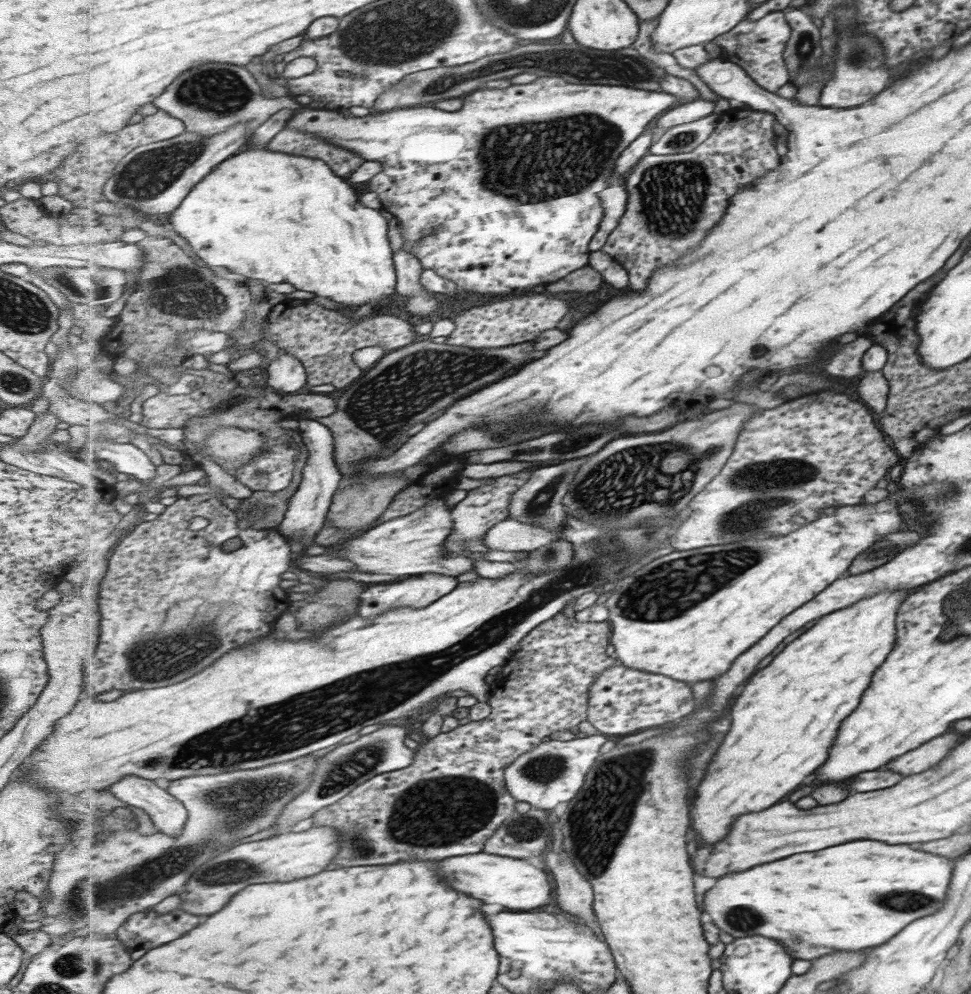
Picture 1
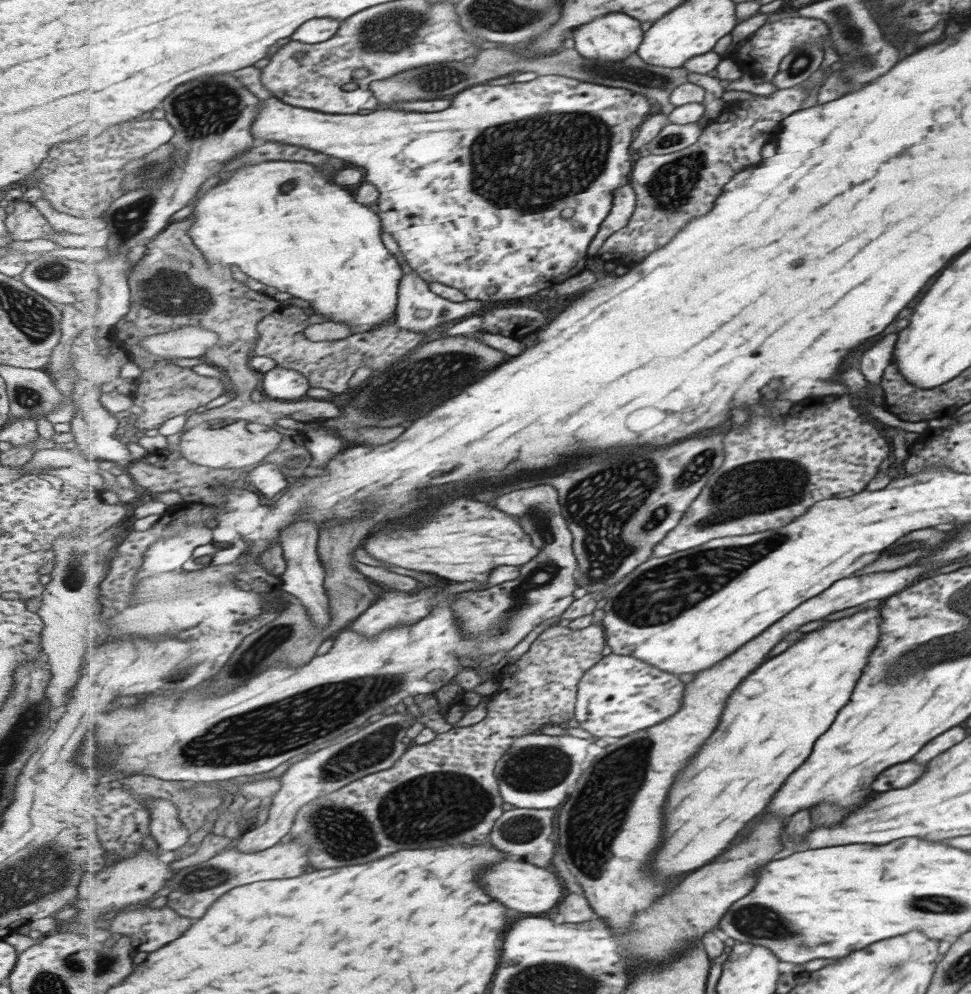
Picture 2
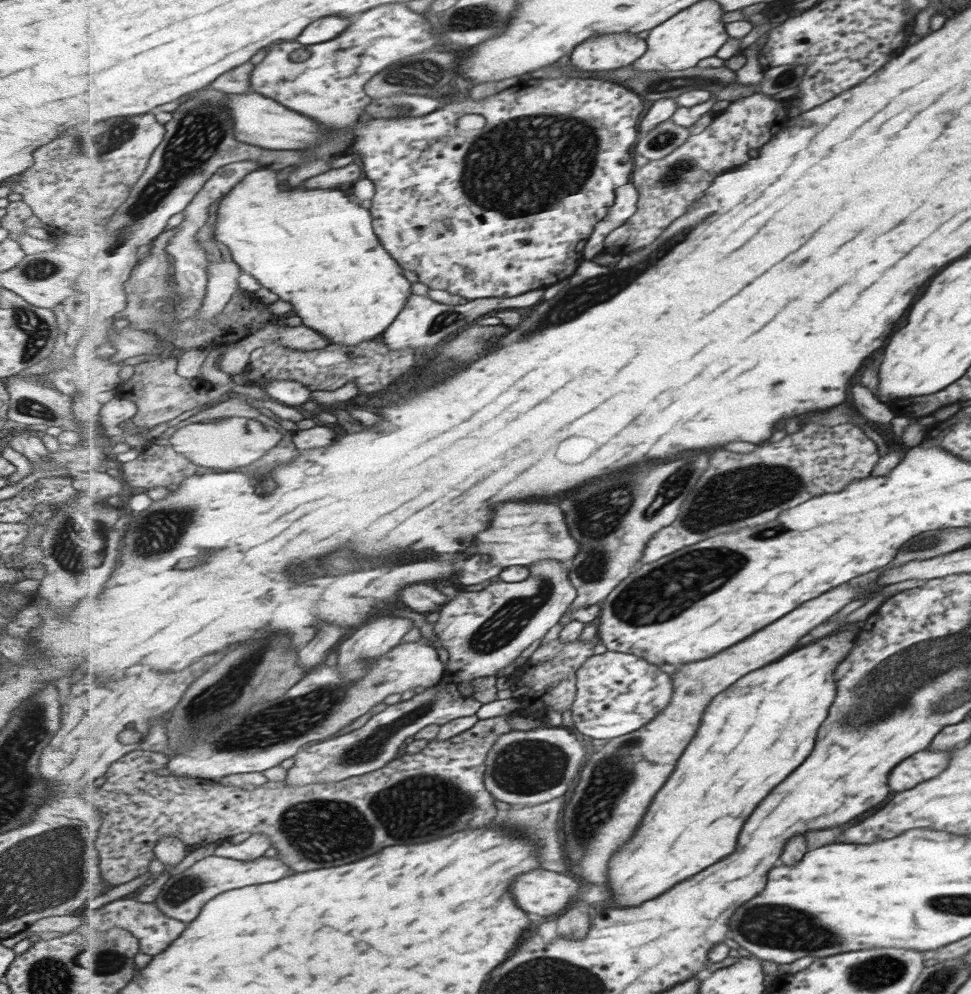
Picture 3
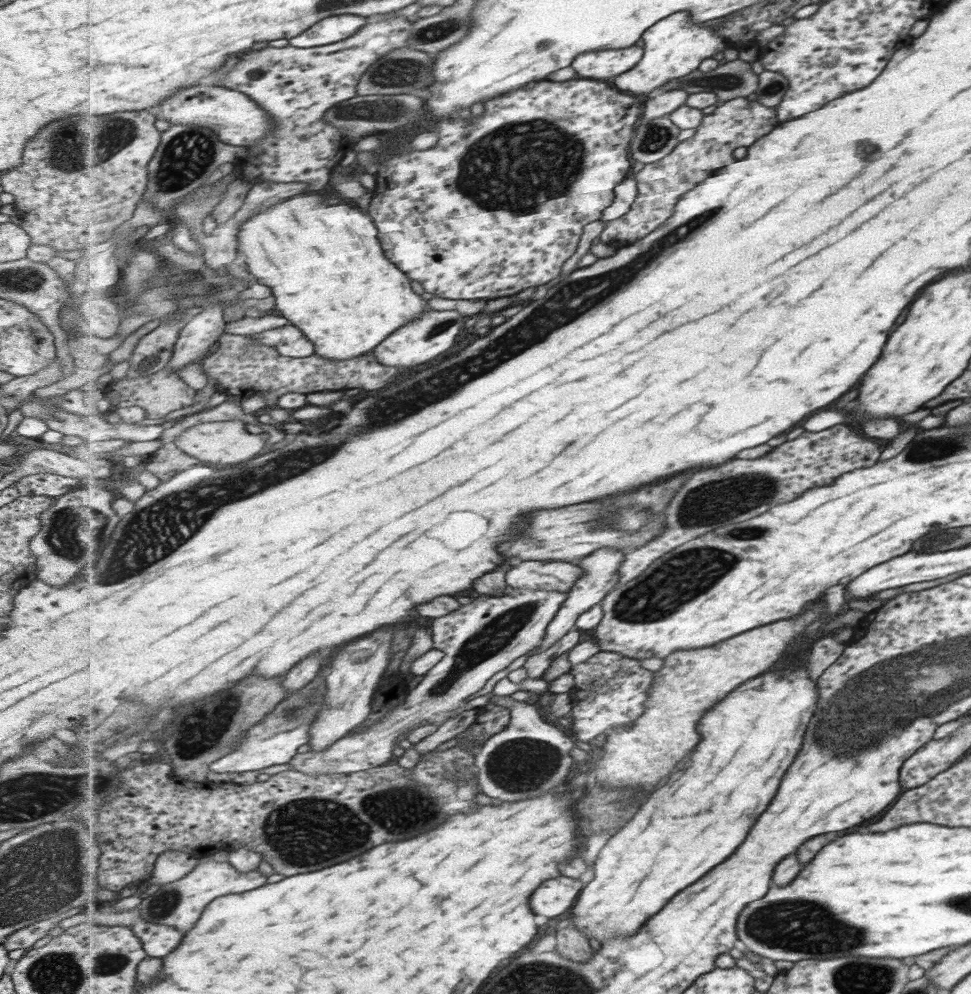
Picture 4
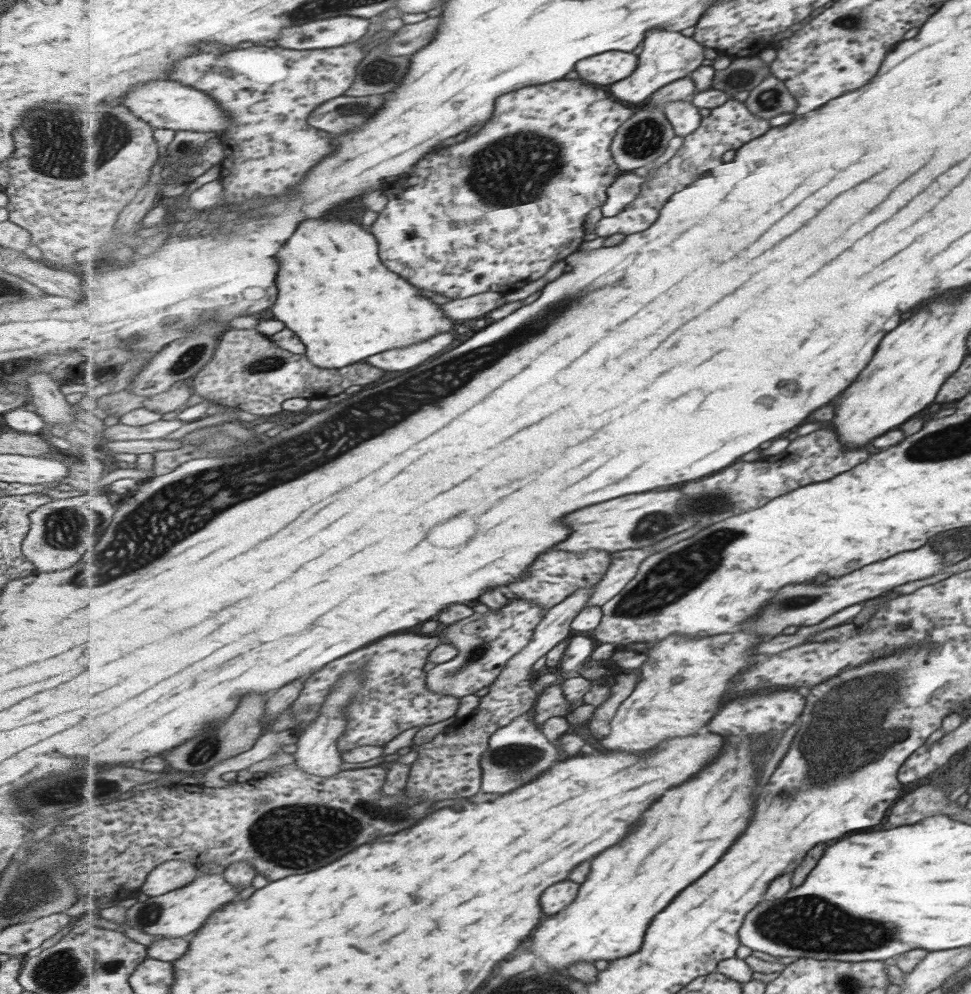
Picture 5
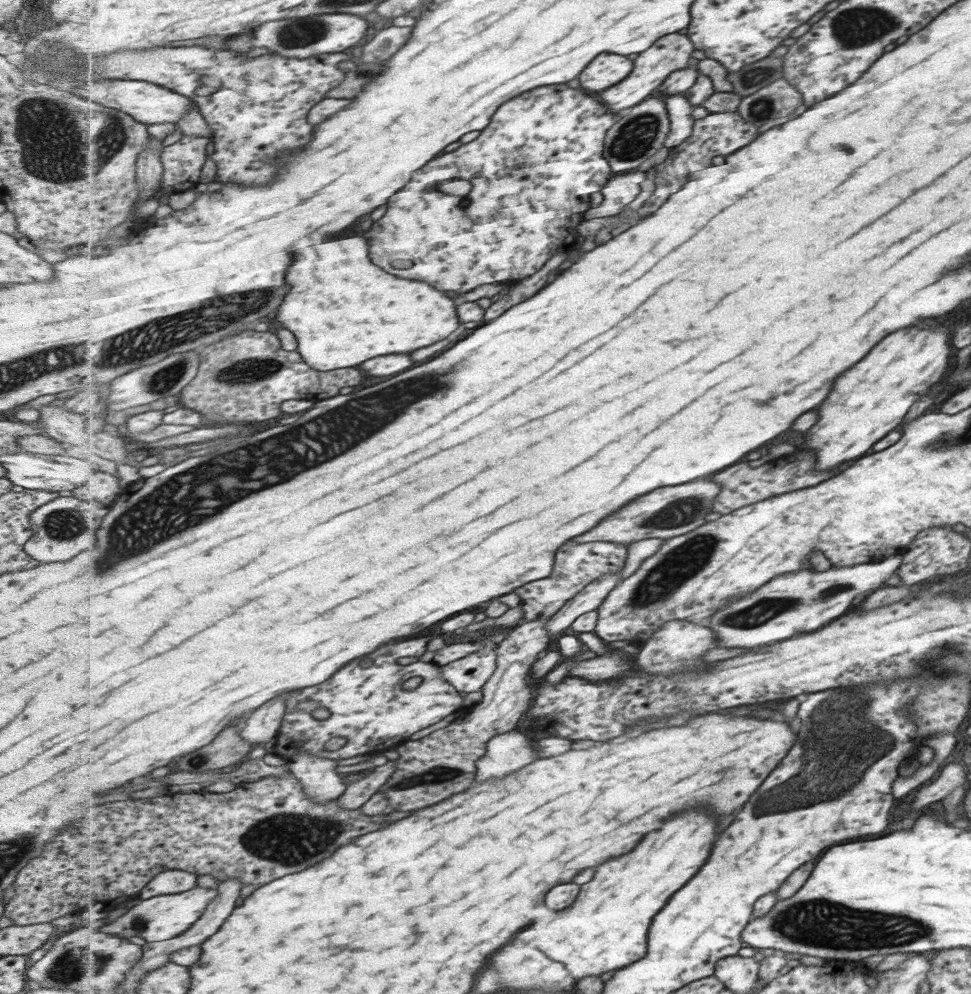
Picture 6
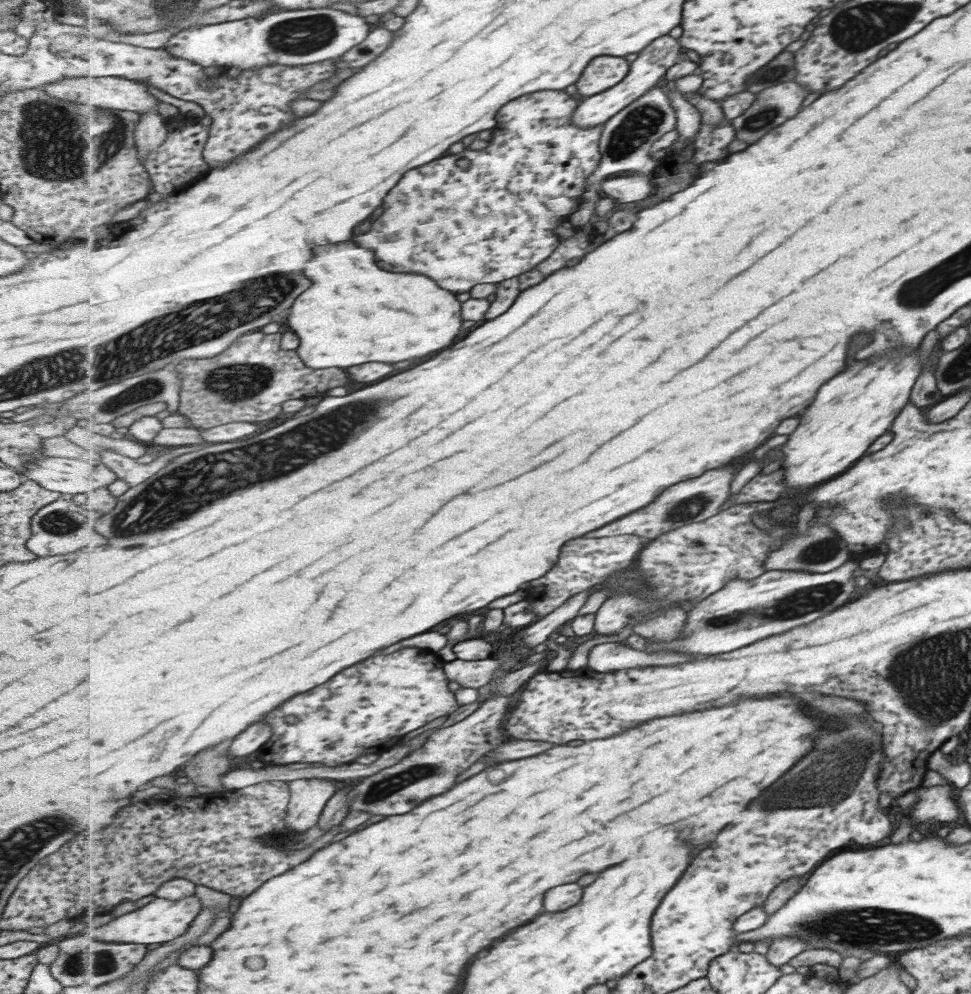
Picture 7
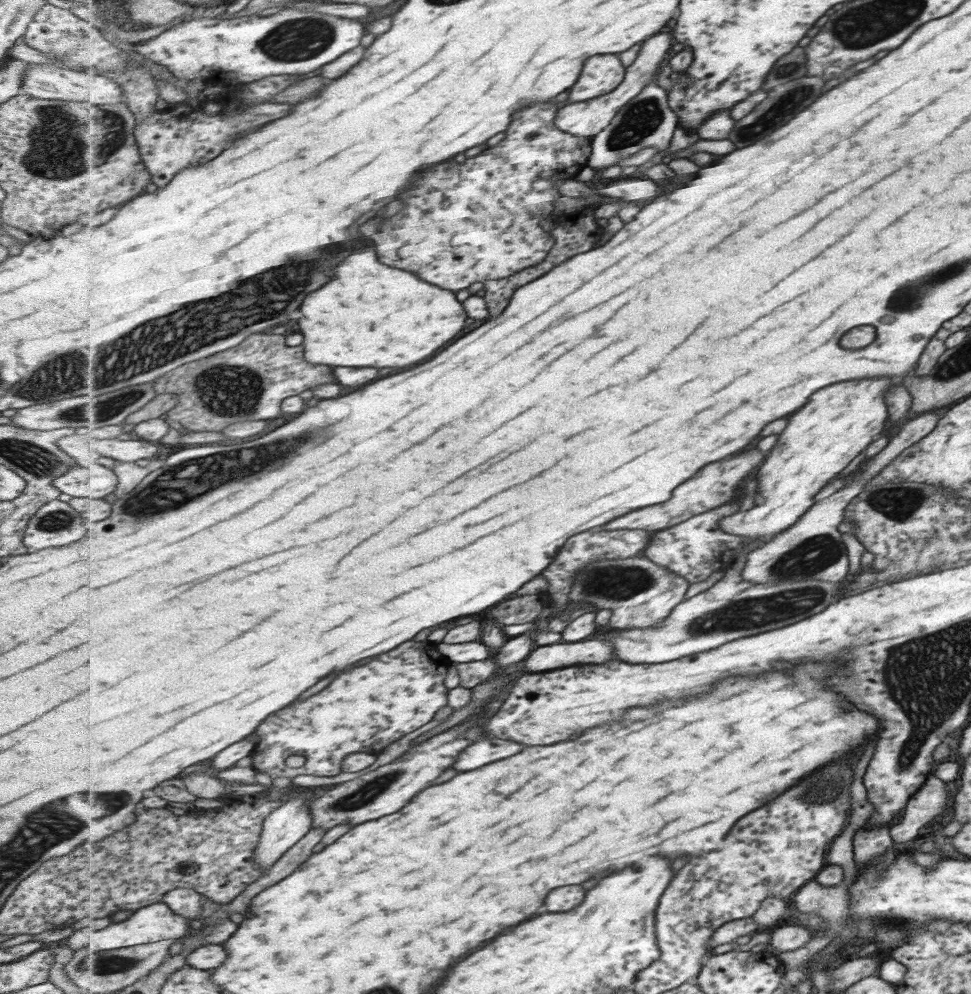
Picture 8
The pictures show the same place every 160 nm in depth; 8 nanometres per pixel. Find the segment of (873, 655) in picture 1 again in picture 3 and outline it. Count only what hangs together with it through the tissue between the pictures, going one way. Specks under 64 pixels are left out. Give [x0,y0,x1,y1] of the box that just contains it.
[609,626,855,907]

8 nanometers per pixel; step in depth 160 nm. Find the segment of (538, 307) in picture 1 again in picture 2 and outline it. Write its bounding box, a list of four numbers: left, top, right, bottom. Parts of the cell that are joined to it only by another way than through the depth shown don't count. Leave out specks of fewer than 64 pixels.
[483,306,549,338]

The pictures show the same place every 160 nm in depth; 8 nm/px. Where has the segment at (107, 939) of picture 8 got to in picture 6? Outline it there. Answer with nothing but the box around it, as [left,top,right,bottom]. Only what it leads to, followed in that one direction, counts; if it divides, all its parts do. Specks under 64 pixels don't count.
[98,888,218,942]

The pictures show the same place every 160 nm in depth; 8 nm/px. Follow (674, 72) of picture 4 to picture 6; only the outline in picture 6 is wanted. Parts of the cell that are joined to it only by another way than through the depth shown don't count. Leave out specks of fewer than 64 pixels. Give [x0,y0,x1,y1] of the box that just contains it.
[601,34,696,113]

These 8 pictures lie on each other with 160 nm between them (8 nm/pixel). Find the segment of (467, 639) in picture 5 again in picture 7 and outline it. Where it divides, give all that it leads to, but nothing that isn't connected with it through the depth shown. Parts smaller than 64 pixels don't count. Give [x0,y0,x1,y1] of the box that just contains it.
[445,660,501,688]

